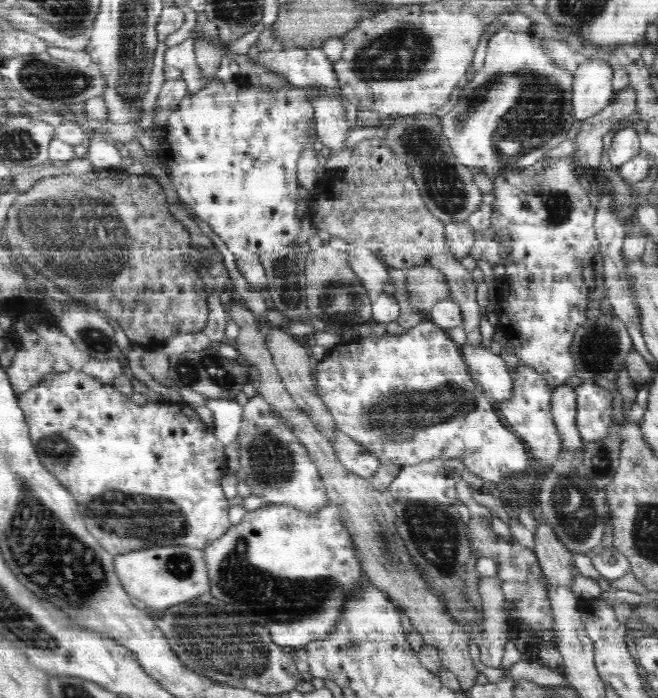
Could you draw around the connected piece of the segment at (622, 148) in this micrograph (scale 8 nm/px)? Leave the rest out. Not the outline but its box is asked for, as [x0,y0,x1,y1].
[607,126,641,167]

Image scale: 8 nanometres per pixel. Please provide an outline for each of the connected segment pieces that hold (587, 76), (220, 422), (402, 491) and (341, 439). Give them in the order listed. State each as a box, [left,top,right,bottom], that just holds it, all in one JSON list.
[[572,59,613,122],[206,399,243,444],[386,459,458,505],[332,430,381,479]]

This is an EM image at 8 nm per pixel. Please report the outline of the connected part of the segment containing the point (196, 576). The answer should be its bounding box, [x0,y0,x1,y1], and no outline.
[114,546,210,610]

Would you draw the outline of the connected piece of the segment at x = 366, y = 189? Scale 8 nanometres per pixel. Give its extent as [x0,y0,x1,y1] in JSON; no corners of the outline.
[305,137,482,345]

